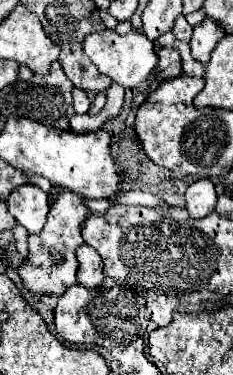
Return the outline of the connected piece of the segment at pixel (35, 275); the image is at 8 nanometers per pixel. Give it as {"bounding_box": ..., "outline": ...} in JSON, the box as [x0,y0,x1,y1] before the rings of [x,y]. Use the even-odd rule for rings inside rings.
{"bounding_box":[20,189,90,297],"outline":[[[58,189],[58,197],[46,217],[46,225],[40,231],[40,235],[28,235],[28,257],[26,263],[20,265],[20,279],[24,287],[34,295],[50,295],[50,297],[60,297],[64,291],[72,285],[78,283],[76,279],[76,269],[78,269],[78,259],[76,259],[76,249],[84,243],[80,235],[80,227],[84,219],[90,215],[90,211],[84,207],[82,197],[68,191],[68,189]]]}

